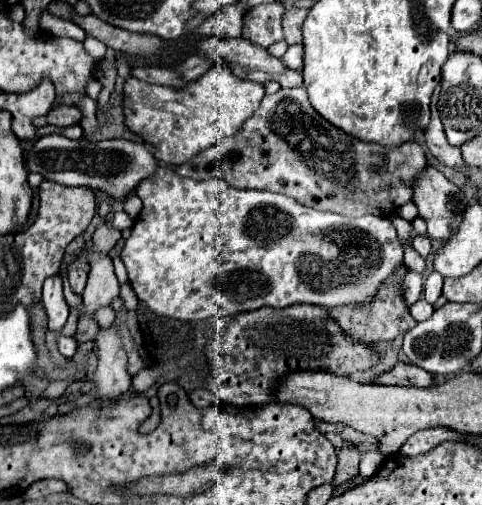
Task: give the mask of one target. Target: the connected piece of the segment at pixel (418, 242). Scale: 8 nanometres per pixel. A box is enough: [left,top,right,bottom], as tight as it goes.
[412,235,432,259]

